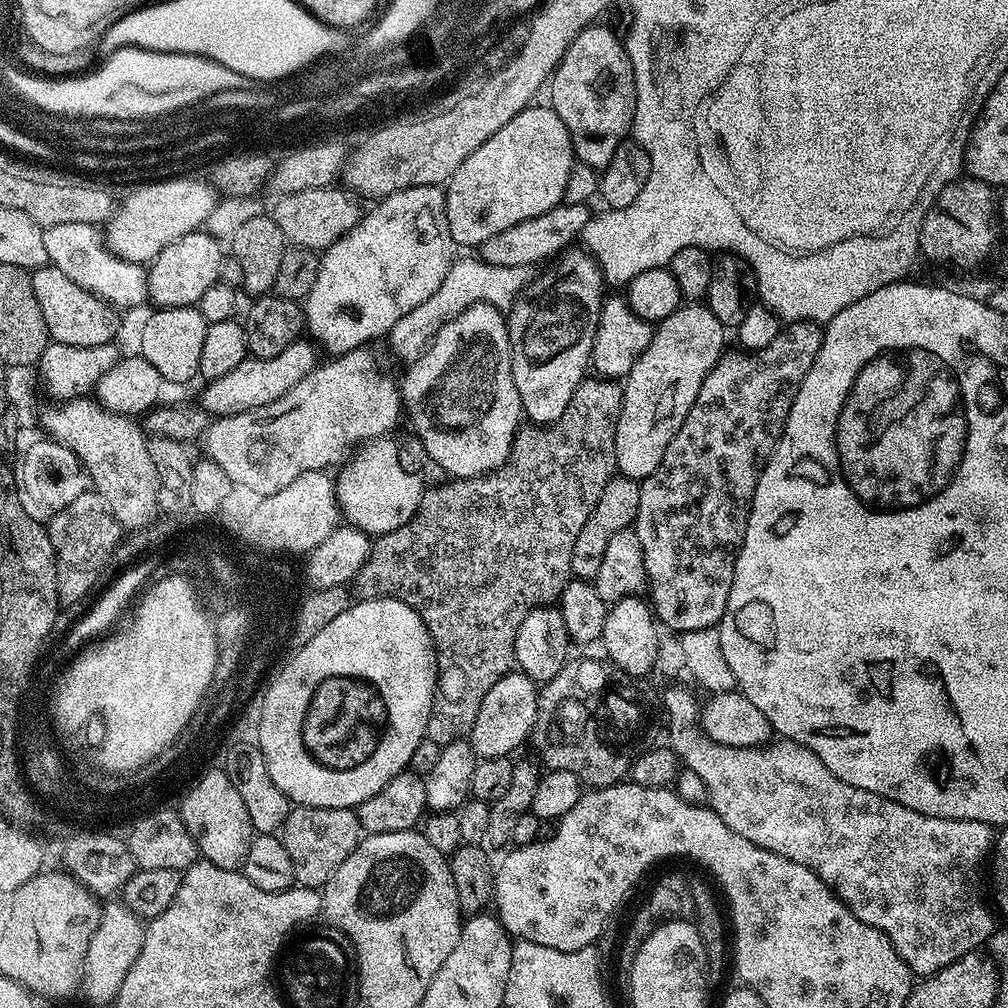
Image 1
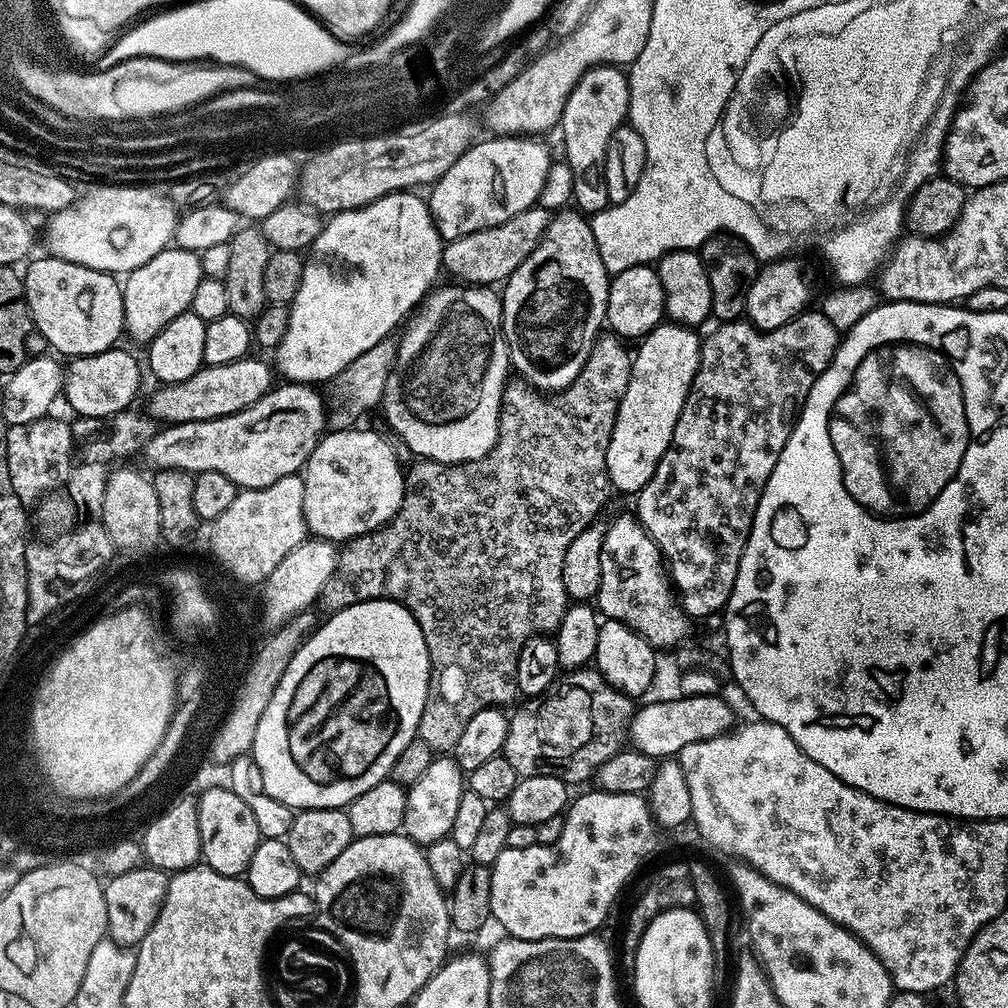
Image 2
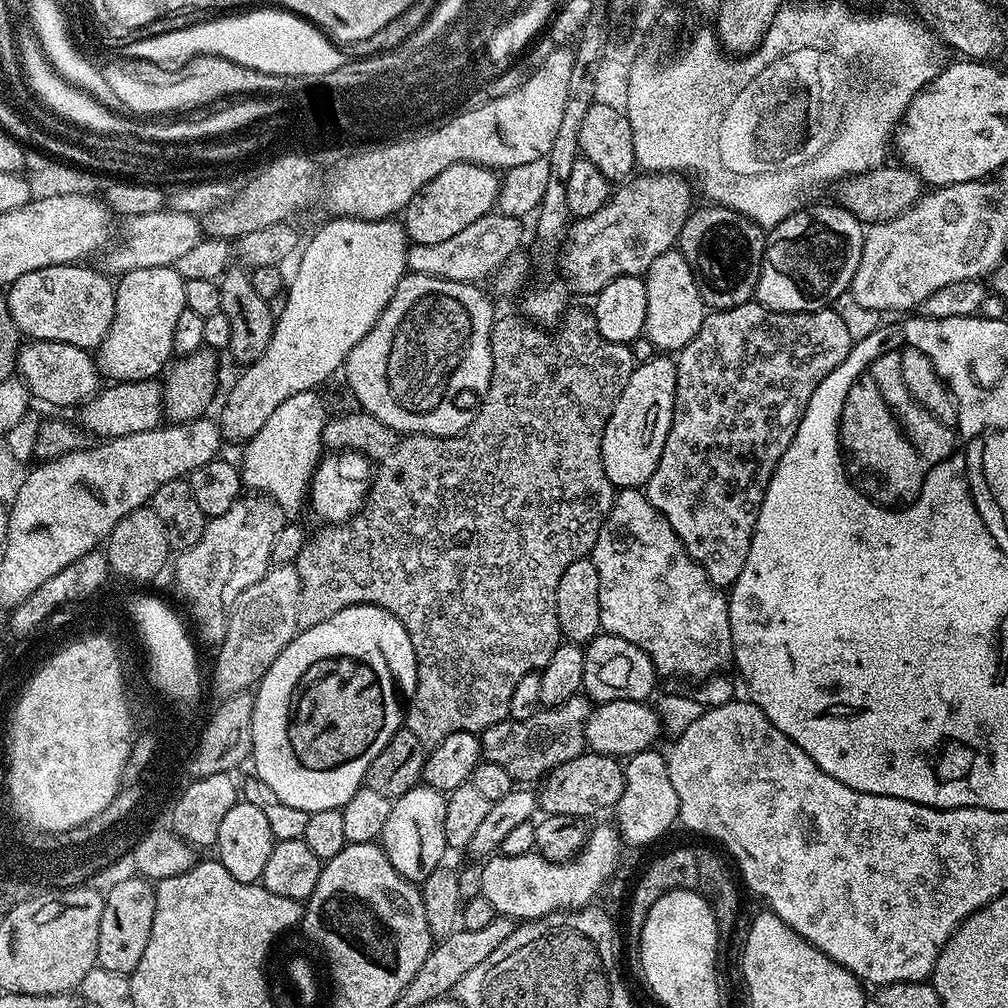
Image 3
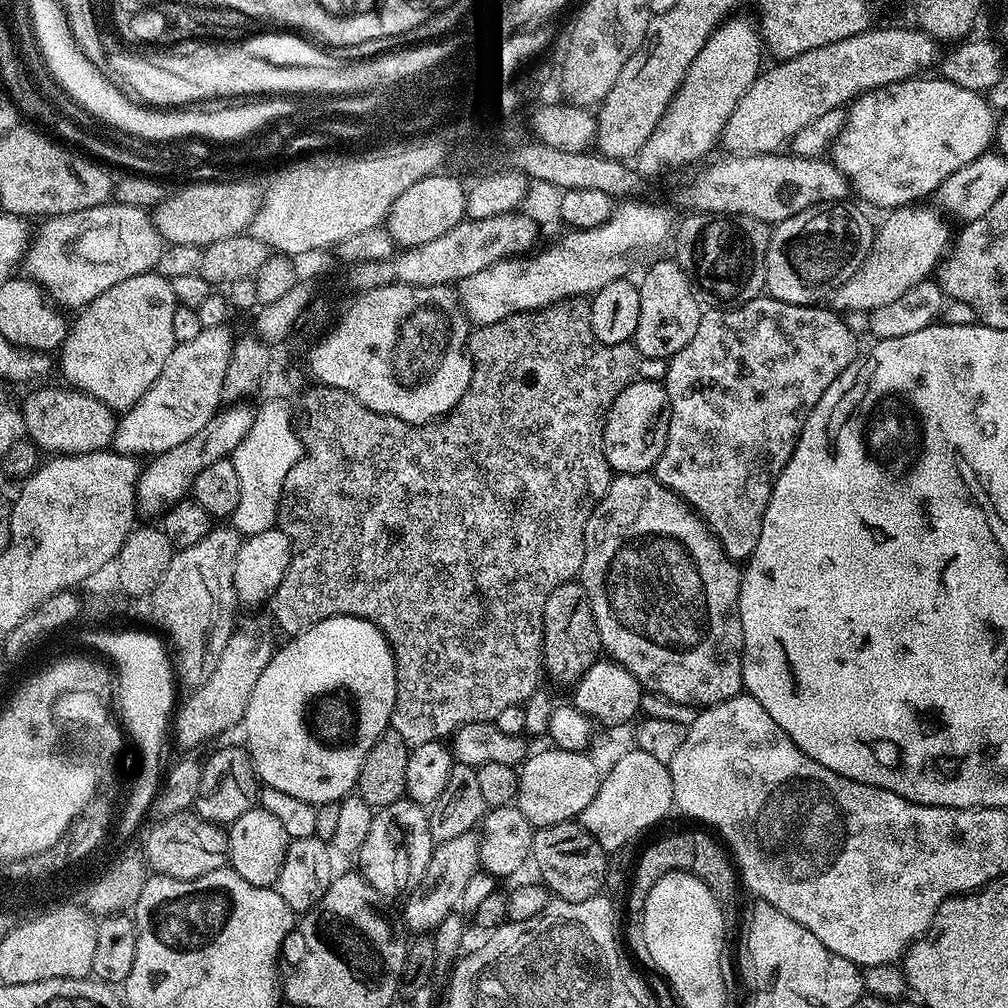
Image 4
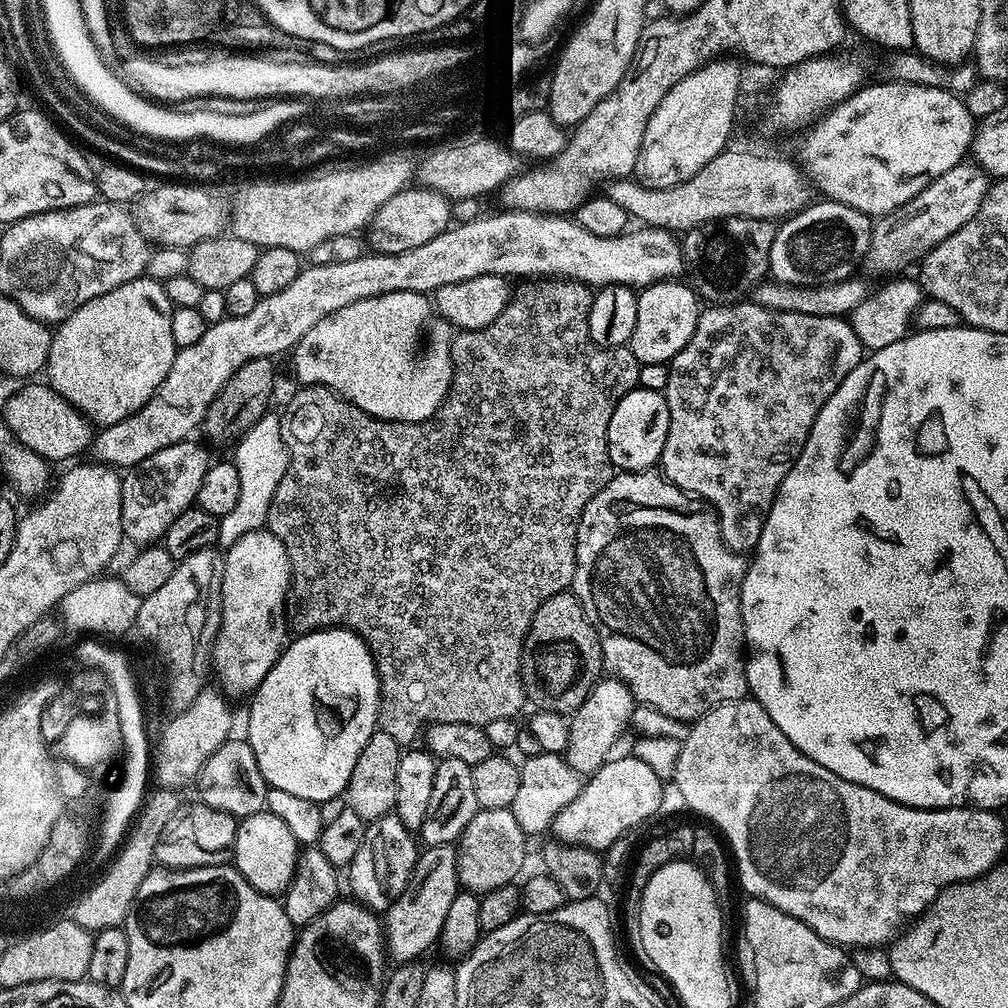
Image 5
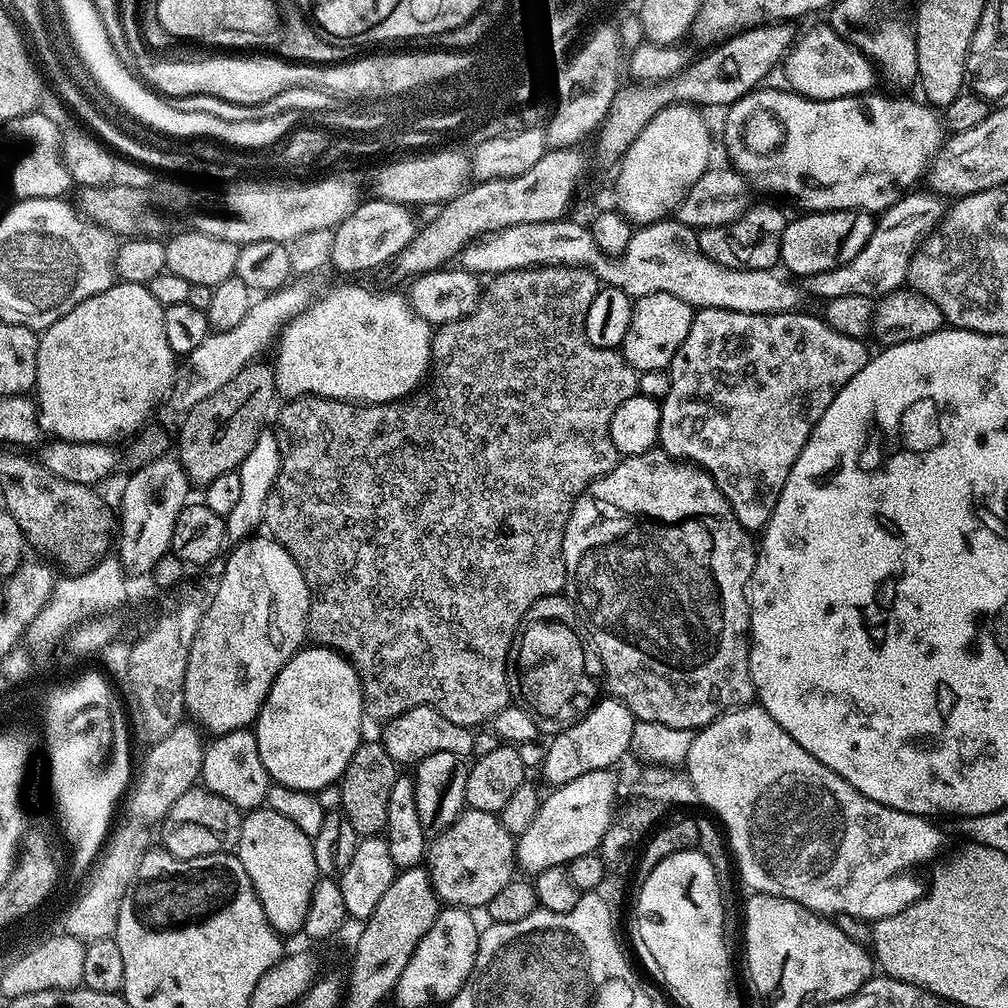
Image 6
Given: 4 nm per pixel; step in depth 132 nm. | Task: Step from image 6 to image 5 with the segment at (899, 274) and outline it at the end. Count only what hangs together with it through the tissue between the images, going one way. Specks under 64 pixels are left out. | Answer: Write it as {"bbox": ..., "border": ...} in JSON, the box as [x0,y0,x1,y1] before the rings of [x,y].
{"bbox":[863,162,990,278],"border":[[[970,162],[956,164],[946,174],[942,174],[930,186],[926,186],[903,208],[879,217],[872,229],[872,241],[868,247],[868,255],[864,257],[863,267],[868,267],[876,276],[888,278],[900,274],[903,268],[915,265],[924,259],[924,255],[938,246],[954,230],[961,228],[982,206],[984,195],[990,187],[989,177],[984,170]]]}

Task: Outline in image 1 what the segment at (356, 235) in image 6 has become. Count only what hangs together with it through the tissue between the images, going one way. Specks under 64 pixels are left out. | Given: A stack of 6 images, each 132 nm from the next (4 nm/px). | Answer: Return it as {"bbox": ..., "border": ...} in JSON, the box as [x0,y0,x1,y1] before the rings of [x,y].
{"bbox":[444,106,574,250],"border":[[[529,106],[522,109],[498,134],[494,134],[448,180],[444,201],[446,202],[446,222],[450,226],[453,245],[465,244],[465,249],[472,250],[484,244],[486,238],[494,238],[494,234],[502,234],[502,230],[510,230],[510,226],[518,226],[518,222],[526,222],[526,218],[538,218],[538,214],[546,214],[546,210],[557,208],[563,201],[566,178],[570,178],[570,170],[574,163],[572,139],[558,114],[550,106],[536,108]]]}

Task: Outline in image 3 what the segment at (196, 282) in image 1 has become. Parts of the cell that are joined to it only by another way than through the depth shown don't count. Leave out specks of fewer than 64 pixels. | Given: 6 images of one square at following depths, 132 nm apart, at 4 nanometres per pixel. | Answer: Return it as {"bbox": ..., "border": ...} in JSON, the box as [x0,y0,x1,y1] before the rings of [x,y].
{"bbox":[98,267,186,381],"border":[[[175,267],[130,270],[119,277],[114,320],[98,349],[98,367],[109,381],[151,380],[165,371],[174,356],[174,325],[186,302],[184,282]]]}

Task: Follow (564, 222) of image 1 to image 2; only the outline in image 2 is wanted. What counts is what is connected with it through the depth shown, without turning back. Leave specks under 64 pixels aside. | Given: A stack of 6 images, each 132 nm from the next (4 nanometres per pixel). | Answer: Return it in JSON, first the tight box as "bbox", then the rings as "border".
{"bbox":[442,206,549,286],"border":[[[533,206],[524,212],[514,214],[514,218],[498,226],[490,226],[457,240],[449,240],[442,248],[443,271],[457,276],[460,279],[457,281],[468,286],[496,286],[496,283],[499,285],[507,281],[508,277],[514,274],[514,270],[518,270],[518,266],[522,266],[522,262],[540,240],[549,219],[549,209]]]}

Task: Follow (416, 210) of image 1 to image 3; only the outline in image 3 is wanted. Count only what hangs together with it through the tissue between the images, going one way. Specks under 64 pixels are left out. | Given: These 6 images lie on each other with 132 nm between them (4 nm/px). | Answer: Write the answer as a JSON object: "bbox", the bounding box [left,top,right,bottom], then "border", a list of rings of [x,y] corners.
{"bbox":[218,216,410,442],"border":[[[341,216],[332,218],[327,221],[312,236],[312,241],[308,245],[303,245],[302,251],[299,253],[300,261],[296,264],[296,273],[290,276],[290,283],[286,288],[284,296],[284,309],[275,317],[276,325],[272,331],[270,338],[270,346],[266,346],[266,354],[262,354],[262,358],[258,358],[253,364],[247,365],[243,369],[244,372],[232,384],[232,389],[228,392],[228,401],[224,404],[224,409],[218,415],[218,427],[221,437],[225,441],[240,440],[239,442],[247,442],[254,438],[254,434],[258,434],[258,430],[262,430],[262,426],[266,426],[266,418],[270,418],[270,414],[274,414],[274,410],[278,410],[278,406],[282,406],[282,402],[286,402],[286,398],[291,398],[294,394],[302,394],[319,389],[323,380],[328,380],[332,375],[339,373],[344,367],[344,360],[350,354],[350,350],[354,350],[354,346],[358,346],[358,342],[362,342],[362,338],[366,338],[366,334],[374,326],[374,322],[378,322],[378,318],[382,314],[382,310],[386,310],[386,306],[390,302],[390,298],[394,294],[394,290],[398,286],[398,282],[406,274],[408,267],[408,245],[410,243],[408,234],[404,230],[403,223],[399,219],[389,218],[386,220],[356,220],[353,216]]]}

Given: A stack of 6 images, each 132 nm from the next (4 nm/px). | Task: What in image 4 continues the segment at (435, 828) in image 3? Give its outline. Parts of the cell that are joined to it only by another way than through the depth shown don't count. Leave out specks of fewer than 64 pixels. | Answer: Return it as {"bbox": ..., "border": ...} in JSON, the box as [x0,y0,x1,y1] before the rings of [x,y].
{"bbox":[358,799,434,897],"border":[[[403,799],[379,809],[370,822],[370,834],[358,853],[358,871],[368,879],[381,897],[396,896],[414,890],[422,882],[430,866],[434,841],[430,834],[429,809],[413,800]]]}

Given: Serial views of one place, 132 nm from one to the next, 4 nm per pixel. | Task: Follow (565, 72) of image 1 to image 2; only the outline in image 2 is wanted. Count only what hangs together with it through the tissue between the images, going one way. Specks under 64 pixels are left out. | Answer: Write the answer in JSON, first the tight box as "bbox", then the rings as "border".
{"bbox":[558,66,628,214],"border":[[[597,66],[590,69],[566,98],[558,132],[564,135],[563,163],[570,166],[574,178],[572,200],[585,214],[595,214],[609,207],[608,187],[604,181],[604,159],[608,143],[616,128],[628,120],[628,78],[616,66]]]}

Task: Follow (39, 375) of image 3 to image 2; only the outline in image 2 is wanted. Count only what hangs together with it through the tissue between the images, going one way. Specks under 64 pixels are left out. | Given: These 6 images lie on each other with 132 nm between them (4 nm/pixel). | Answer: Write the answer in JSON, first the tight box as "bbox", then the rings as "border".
{"bbox":[62,346,142,418],"border":[[[120,346],[93,356],[78,356],[67,361],[62,372],[62,396],[80,418],[112,418],[116,413],[129,409],[132,399],[140,390],[142,364]]]}

